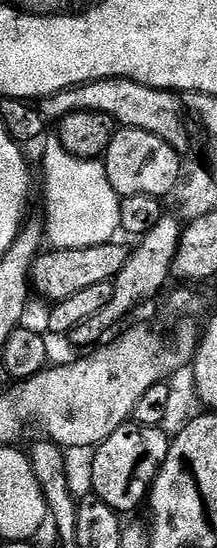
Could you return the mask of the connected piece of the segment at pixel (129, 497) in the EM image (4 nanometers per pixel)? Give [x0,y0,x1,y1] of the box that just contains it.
[91,423,171,515]

